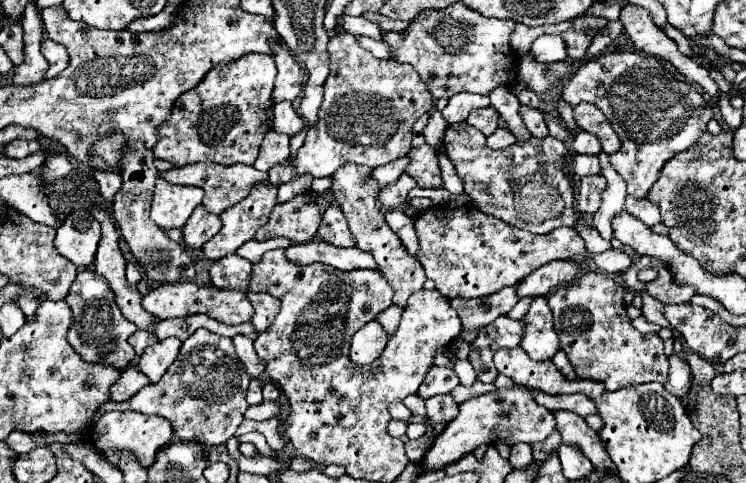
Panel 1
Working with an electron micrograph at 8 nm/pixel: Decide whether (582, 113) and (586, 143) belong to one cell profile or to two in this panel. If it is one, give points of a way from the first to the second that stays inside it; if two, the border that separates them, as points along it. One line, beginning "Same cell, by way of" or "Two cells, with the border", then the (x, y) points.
Two cells, with the border (581, 131), (589, 132), (590, 134), (594, 134), (594, 136), (597, 136), (597, 138), (599, 138), (599, 140), (601, 141), (603, 152)

